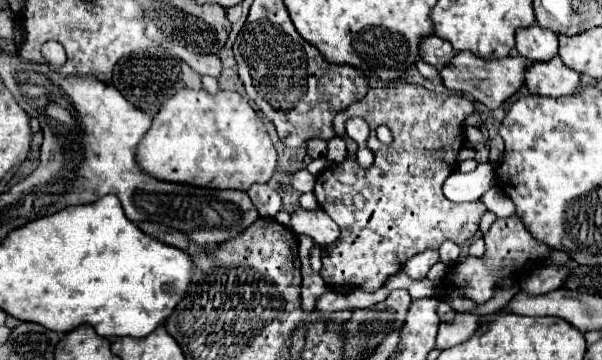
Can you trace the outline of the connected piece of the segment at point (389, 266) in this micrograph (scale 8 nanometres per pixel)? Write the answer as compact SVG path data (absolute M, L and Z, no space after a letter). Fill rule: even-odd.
M398 83L396 87L370 89L368 95L366 95L366 99L362 99L362 101L358 101L358 103L352 103L346 111L340 111L340 113L336 115L336 119L334 119L334 131L336 131L338 137L342 137L342 139L346 141L346 145L348 145L348 159L346 159L344 163L340 163L340 165L328 167L328 169L316 179L316 187L314 187L314 193L316 193L316 197L318 197L318 205L324 207L324 211L326 211L328 215L332 215L332 219L334 219L334 221L338 223L338 227L340 227L340 237L338 237L336 243L332 243L332 249L322 249L322 268L320 274L332 291L342 293L342 291L352 291L352 289L356 289L356 287L362 289L362 291L376 291L376 289L380 289L380 287L384 285L384 281L386 281L390 275L396 275L396 273L402 269L402 265L404 265L410 257L414 257L416 253L420 253L422 249L438 249L438 247L440 247L444 241L448 241L448 239L452 239L452 241L458 243L458 245L464 245L470 237L474 237L474 235L478 233L480 219L482 219L482 215L486 213L486 207L484 207L482 203L452 203L452 201L448 201L448 199L444 197L444 193L442 193L442 183L444 183L444 179L454 171L458 164L456 161L456 153L458 153L460 141L464 141L464 131L462 131L462 129L464 129L464 119L466 119L472 111L474 111L472 101L468 101L468 99L462 97L462 95L444 95L444 93L428 91L428 89L424 89L422 85ZM350 117L362 117L362 119L366 119L368 125L370 125L370 139L368 139L366 147L374 153L374 163L372 163L368 169L362 169L362 167L356 163L358 145L346 135L344 123L346 123ZM380 125L386 125L386 127L392 131L392 135L394 135L394 143L392 143L392 145L382 145L382 143L376 139L376 127L380 127Z

